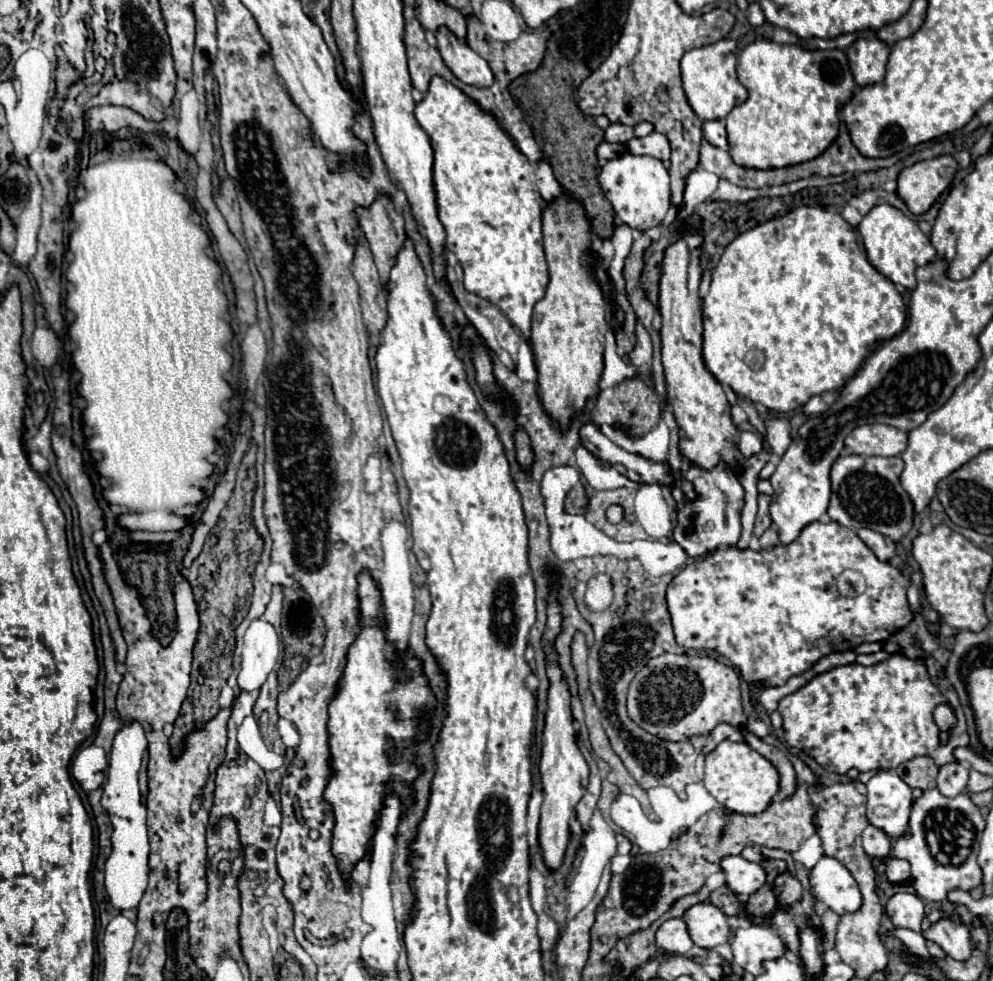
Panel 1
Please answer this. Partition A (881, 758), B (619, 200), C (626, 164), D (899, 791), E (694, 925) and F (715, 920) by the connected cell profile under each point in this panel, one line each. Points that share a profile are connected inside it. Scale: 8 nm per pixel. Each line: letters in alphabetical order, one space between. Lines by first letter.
A
B C
D
E F

